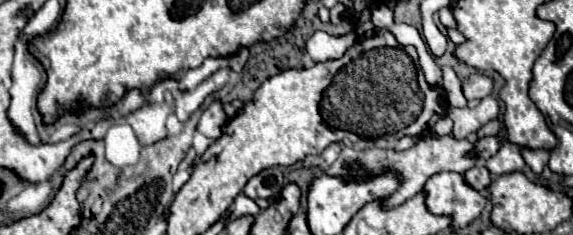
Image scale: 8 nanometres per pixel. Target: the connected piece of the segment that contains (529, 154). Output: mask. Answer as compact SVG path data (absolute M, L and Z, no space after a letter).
M521 149L521 157L525 159L525 163L529 165L529 169L533 173L541 175L543 161L549 159L549 151L545 151L545 149Z

